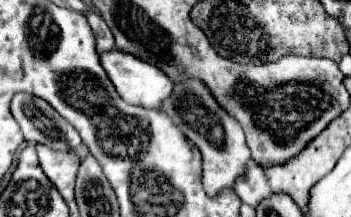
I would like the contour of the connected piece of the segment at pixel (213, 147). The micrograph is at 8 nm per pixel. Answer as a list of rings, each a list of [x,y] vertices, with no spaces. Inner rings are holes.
[[[192,77],[174,83],[170,97],[162,103],[162,111],[202,153],[202,183],[206,193],[214,197],[218,189],[234,187],[236,177],[244,175],[246,171],[246,161],[250,159],[250,151],[246,147],[246,139],[240,123],[234,117],[230,117],[226,109],[222,109],[222,105],[210,93],[208,85],[202,79],[192,79]]]

